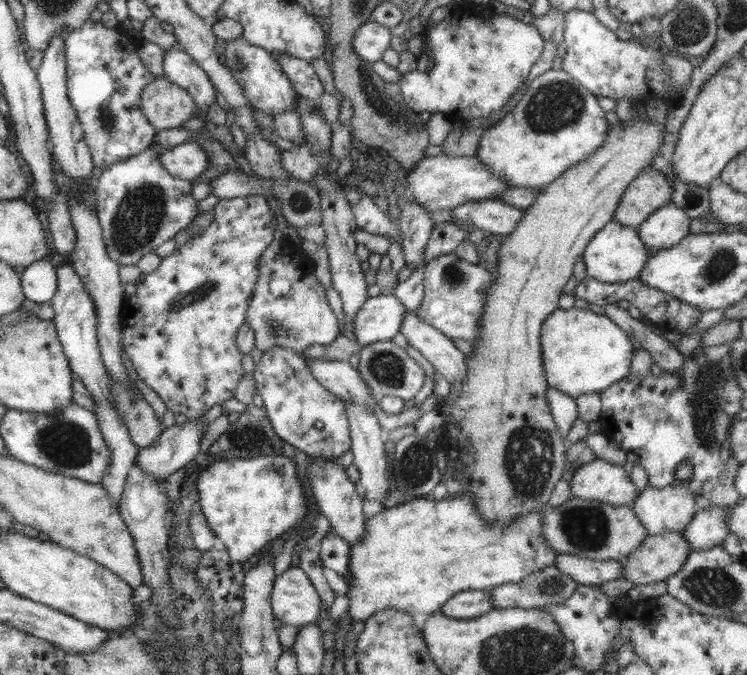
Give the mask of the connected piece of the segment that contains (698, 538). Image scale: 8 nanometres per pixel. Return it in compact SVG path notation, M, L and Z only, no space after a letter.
M710 506L697 512L694 519L682 531L682 535L690 543L690 552L714 548L722 543L730 533L727 521L729 508Z

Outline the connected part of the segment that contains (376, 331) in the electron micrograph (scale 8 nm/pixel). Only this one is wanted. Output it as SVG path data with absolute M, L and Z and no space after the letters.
M386 292L369 297L360 312L349 320L356 342L360 346L378 341L392 341L400 332L404 316L409 310L393 294Z

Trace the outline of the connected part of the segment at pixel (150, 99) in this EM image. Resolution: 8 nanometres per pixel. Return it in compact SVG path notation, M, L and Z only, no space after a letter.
M156 78L142 90L140 106L150 124L159 131L176 128L196 115L196 101L168 78Z

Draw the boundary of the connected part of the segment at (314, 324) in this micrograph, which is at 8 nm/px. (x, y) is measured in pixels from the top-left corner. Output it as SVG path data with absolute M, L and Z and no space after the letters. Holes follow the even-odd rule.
M293 237L281 241L272 240L270 246L266 246L262 252L258 262L260 278L254 286L244 322L254 329L258 350L264 352L270 347L280 346L300 353L308 345L332 344L340 334L336 315L326 299L324 287L316 279L314 266L308 257ZM278 278L291 281L291 288L285 296L276 297L270 292L270 282Z

